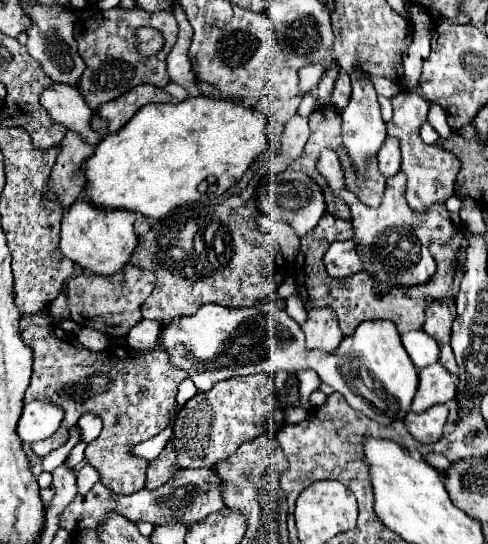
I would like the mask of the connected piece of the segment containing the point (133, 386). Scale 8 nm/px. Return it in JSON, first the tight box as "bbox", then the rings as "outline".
{"bbox":[21,325,187,495],"outline":[[[29,325],[25,331],[21,331],[21,339],[35,353],[33,377],[31,377],[31,385],[27,387],[25,393],[29,393],[31,399],[35,399],[35,401],[51,401],[57,407],[61,407],[65,411],[63,423],[67,427],[73,427],[83,413],[93,413],[93,415],[101,417],[103,431],[97,439],[87,445],[85,459],[101,473],[101,483],[107,485],[113,493],[131,495],[131,493],[137,493],[139,489],[143,489],[145,471],[147,471],[149,463],[147,463],[147,459],[135,457],[131,453],[131,449],[137,443],[147,441],[149,437],[161,433],[171,423],[175,407],[177,407],[177,399],[175,399],[177,387],[187,377],[187,373],[181,369],[171,369],[167,365],[167,357],[161,349],[135,351],[129,345],[119,345],[119,347],[107,347],[103,351],[91,351],[91,349],[83,347],[73,333],[61,331],[53,325]]]}

